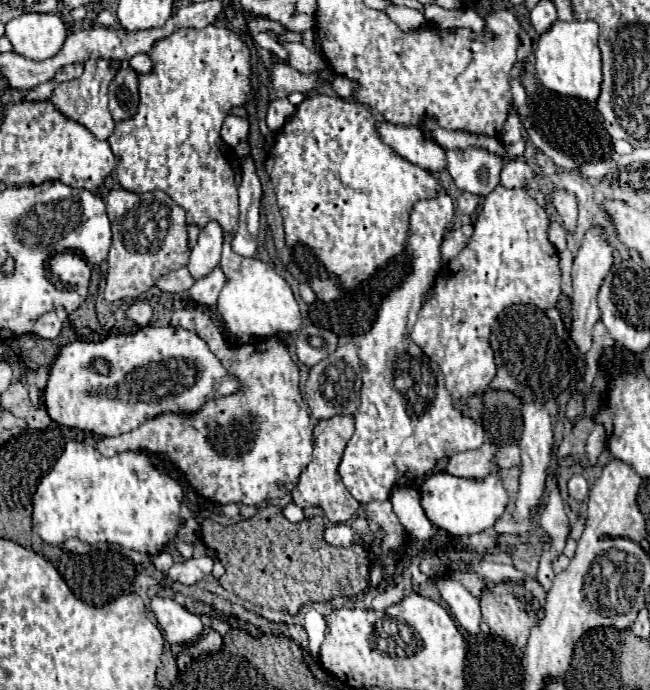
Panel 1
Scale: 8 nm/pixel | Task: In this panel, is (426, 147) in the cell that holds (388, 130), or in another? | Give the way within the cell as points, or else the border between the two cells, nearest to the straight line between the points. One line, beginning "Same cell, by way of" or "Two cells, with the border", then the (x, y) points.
Same cell, by way of (410, 146), (420, 148), (428, 152)

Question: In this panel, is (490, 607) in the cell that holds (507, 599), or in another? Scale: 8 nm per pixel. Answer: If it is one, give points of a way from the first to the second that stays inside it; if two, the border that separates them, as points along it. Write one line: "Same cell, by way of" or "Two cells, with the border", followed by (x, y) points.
Same cell, by way of (498, 604)

